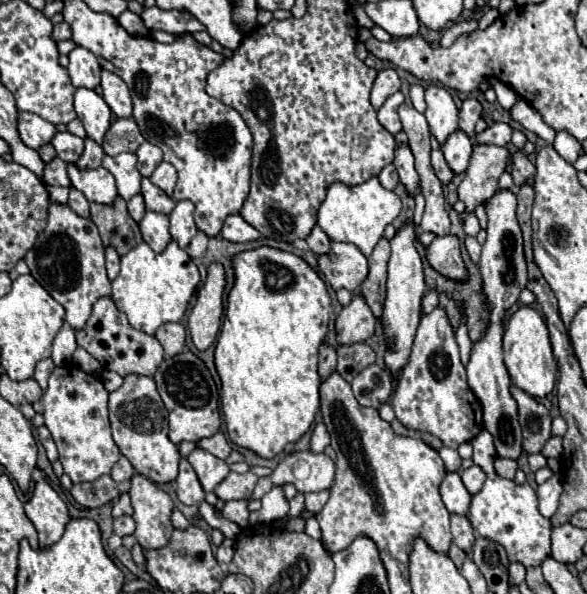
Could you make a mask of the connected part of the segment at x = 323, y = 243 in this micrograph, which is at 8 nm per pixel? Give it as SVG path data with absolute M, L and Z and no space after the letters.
M313 227L311 235L309 235L305 241L307 241L309 249L311 249L315 255L325 255L325 253L331 251L331 241L329 241L329 237L321 231L321 227Z

